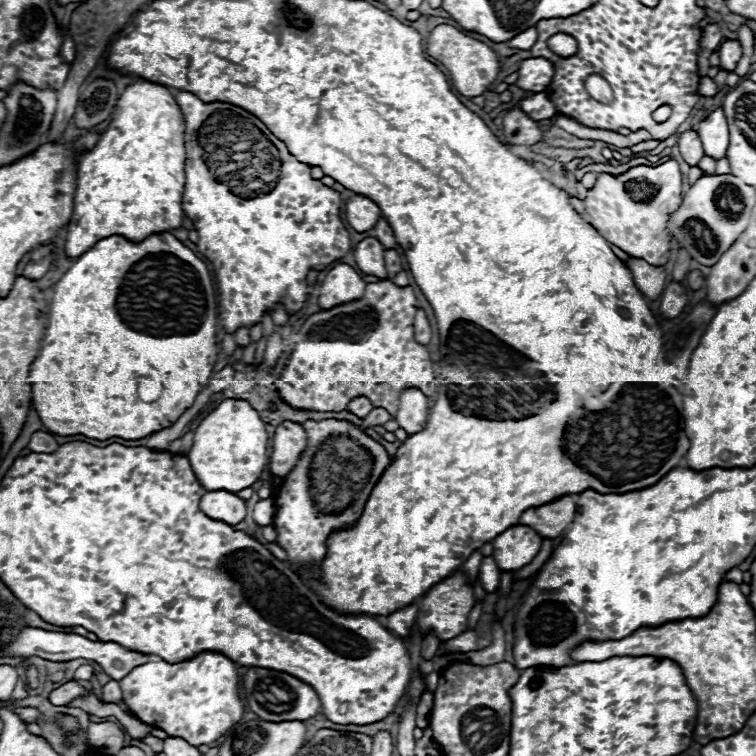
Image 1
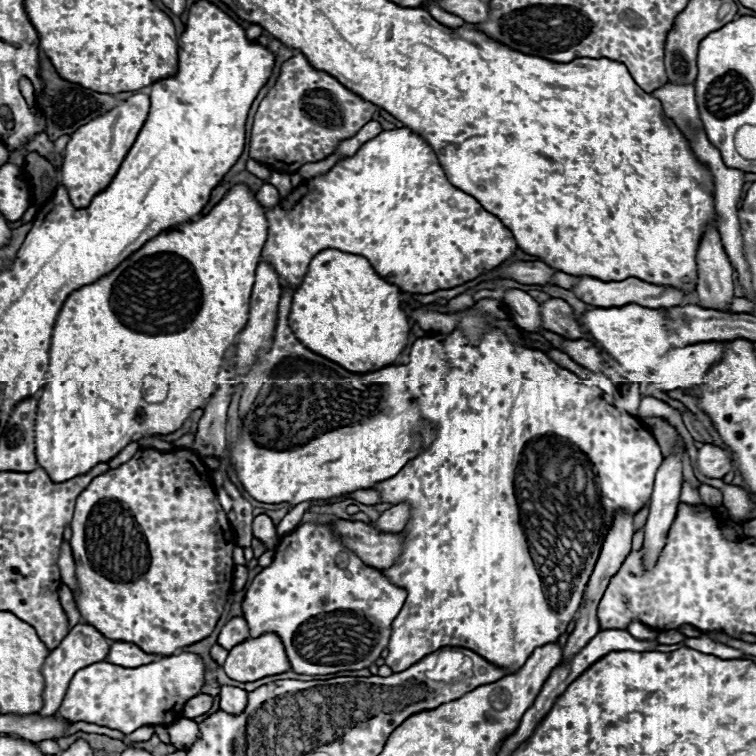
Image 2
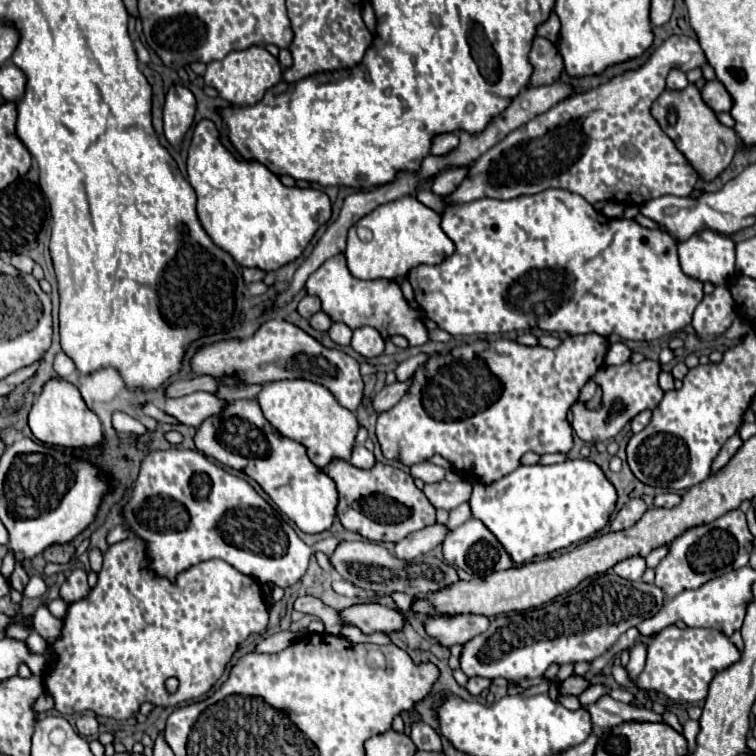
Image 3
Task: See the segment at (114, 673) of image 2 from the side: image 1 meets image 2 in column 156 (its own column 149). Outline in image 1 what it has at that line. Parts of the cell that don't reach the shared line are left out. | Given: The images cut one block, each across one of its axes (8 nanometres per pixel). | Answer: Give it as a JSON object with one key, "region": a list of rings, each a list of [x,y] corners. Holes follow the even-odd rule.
{"region":[[[200,652],[190,660],[170,664],[164,660],[150,660],[146,664],[140,664],[132,668],[120,682],[122,688],[122,700],[128,704],[132,714],[154,726],[164,730],[170,736],[180,736],[186,742],[200,746],[200,744],[210,744],[218,740],[226,730],[230,730],[244,714],[244,702],[240,694],[240,674],[236,662],[226,658],[220,652]]]}

